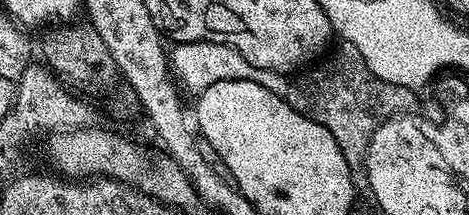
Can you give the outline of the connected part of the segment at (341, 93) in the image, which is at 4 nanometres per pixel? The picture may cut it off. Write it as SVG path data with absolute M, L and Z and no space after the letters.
M340 41L338 45L318 64L296 73L287 82L285 97L294 110L329 128L333 140L337 140L337 148L341 148L341 156L345 156L345 164L349 164L352 175L359 176L364 173L374 133L387 121L400 117L406 106L414 104L417 94L414 90L373 76L353 44Z

